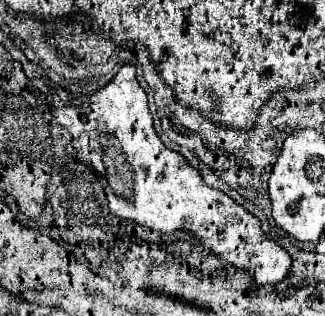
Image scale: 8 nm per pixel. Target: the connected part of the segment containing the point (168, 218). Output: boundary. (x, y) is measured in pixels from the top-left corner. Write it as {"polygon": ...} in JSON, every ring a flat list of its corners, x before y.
{"polygon":[[28,60,20,64,28,80,46,96,58,124,72,134,78,160,98,174,114,216,162,234,174,234,176,230,188,232,220,260,238,270,248,270,258,286,278,284,292,272,290,254,262,234,256,216,236,204,228,194,206,186,200,172,182,154,162,144,152,126,146,92,134,76,136,66,122,66,102,90,76,98,50,82,38,64]]}

